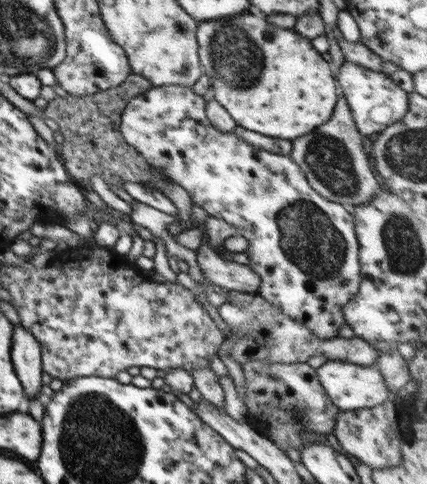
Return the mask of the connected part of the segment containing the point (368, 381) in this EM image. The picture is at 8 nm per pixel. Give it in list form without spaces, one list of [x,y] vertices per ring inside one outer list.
[[[327,360],[316,369],[316,372],[323,389],[340,410],[353,411],[371,408],[381,405],[391,398],[390,389],[385,383],[381,370],[374,365],[365,367],[343,360]]]

